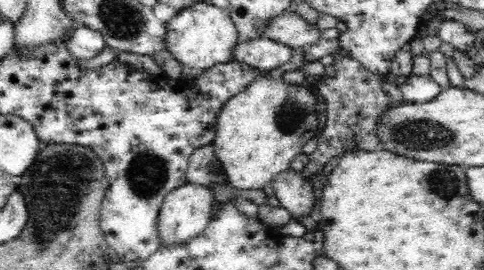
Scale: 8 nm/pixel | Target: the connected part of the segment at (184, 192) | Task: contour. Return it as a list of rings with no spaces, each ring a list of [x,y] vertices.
[[[188,182],[169,192],[163,200],[158,214],[158,233],[160,233],[160,246],[183,244],[187,240],[198,236],[210,224],[213,215],[213,206],[216,204],[210,188],[202,184]]]

